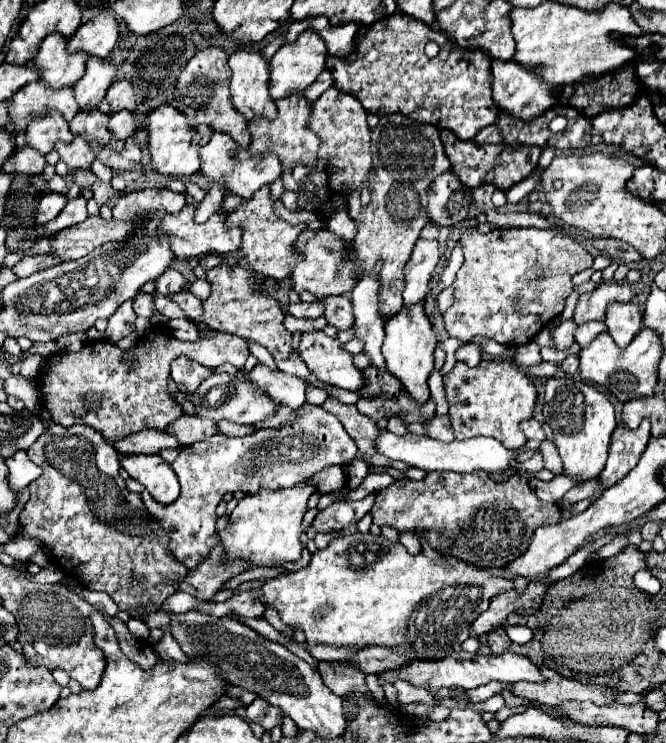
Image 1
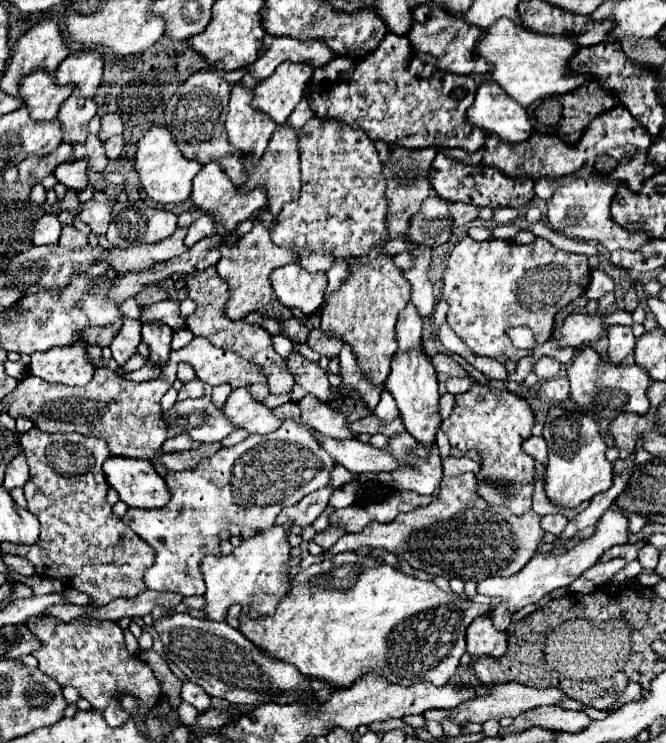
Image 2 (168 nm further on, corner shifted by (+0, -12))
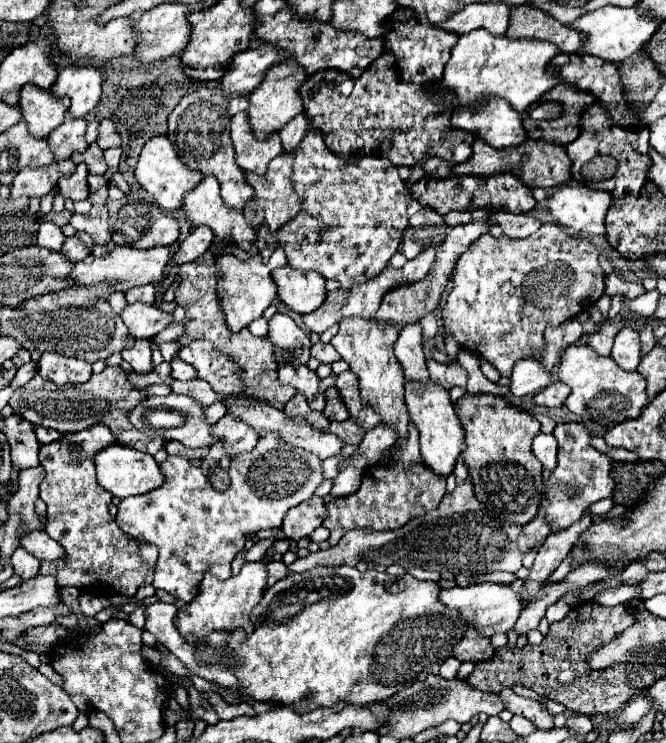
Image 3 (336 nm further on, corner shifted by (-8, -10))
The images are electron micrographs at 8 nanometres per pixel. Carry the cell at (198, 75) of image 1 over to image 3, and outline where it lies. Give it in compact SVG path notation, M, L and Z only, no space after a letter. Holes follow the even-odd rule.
M202 86L186 94L180 104L168 116L168 138L178 150L184 164L192 170L200 170L202 174L212 174L218 178L222 186L222 198L230 208L242 210L244 204L252 198L254 188L246 182L244 172L236 164L234 146L228 134L230 114L228 114L228 98L216 86Z

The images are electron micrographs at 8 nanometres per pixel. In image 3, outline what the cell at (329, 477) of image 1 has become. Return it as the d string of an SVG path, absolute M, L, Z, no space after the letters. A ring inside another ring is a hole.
M316 496L288 510L280 530L288 540L300 540L304 536L310 536L318 526L322 526L324 516L326 516L326 504L320 496Z

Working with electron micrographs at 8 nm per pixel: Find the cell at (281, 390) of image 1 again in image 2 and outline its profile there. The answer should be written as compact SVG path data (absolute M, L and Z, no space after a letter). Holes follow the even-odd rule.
M238 388L230 394L222 412L236 428L244 428L248 434L270 434L282 424L282 420L278 420L270 408L254 402L250 392L244 388Z

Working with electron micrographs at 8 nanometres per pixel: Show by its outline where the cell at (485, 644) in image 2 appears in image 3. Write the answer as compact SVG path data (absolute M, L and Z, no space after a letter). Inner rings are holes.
M472 626L464 632L460 646L456 646L456 658L458 660L478 662L478 660L490 660L494 654L496 654L496 648L492 646L490 638L480 636L480 632Z

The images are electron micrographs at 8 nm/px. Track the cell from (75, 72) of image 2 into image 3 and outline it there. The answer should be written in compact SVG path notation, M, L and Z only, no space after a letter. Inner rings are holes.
M66 66L52 86L56 96L68 96L72 100L70 114L86 116L100 100L102 74L94 66Z

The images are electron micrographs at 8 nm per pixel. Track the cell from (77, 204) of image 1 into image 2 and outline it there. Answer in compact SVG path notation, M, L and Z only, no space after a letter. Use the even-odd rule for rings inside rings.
M64 226L58 244L64 246L64 248L80 250L80 248L84 248L88 244L88 236L84 232L80 232L78 228L74 228L74 226Z

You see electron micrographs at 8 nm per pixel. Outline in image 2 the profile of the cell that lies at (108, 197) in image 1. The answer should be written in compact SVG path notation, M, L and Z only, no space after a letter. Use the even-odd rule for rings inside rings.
M94 192L92 200L80 206L80 220L90 226L90 230L98 236L106 234L108 224L112 220L112 202L106 192Z

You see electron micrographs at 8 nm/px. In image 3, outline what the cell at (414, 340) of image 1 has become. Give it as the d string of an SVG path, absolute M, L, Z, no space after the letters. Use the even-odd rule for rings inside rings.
M406 382L404 388L406 388L406 406L410 420L416 424L420 432L420 452L424 464L440 476L452 474L456 458L464 450L464 430L450 402L450 392L444 386L438 386L436 382L426 382L426 384Z

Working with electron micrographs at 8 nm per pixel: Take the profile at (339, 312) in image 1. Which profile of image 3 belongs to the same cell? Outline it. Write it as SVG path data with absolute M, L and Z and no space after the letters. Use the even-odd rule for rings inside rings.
M324 342L312 344L312 356L318 358L320 362L326 362L326 364L332 364L332 362L340 360L340 356L336 354L336 350L330 344L324 344Z

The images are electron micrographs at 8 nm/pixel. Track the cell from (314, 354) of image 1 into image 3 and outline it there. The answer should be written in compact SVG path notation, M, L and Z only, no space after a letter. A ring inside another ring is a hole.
M284 364L278 368L278 378L282 384L292 384L298 392L302 392L310 402L318 396L320 390L320 378L314 370L310 370L306 364L292 366Z

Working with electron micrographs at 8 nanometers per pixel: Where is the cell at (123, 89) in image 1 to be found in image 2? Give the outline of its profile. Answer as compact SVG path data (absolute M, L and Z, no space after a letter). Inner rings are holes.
M104 114L102 116L102 128L98 132L98 138L102 142L106 142L108 138L112 138L116 134L122 134L122 130L124 130L124 124L122 124L122 120L120 120L118 114Z

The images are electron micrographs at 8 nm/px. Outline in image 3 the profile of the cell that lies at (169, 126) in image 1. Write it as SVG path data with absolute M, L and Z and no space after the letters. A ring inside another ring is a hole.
M154 136L144 144L134 174L136 174L136 180L142 184L142 188L146 188L164 210L182 208L184 194L204 178L202 172L190 170L188 166L184 166L184 162L180 160L180 156L176 154L174 146L166 136Z

